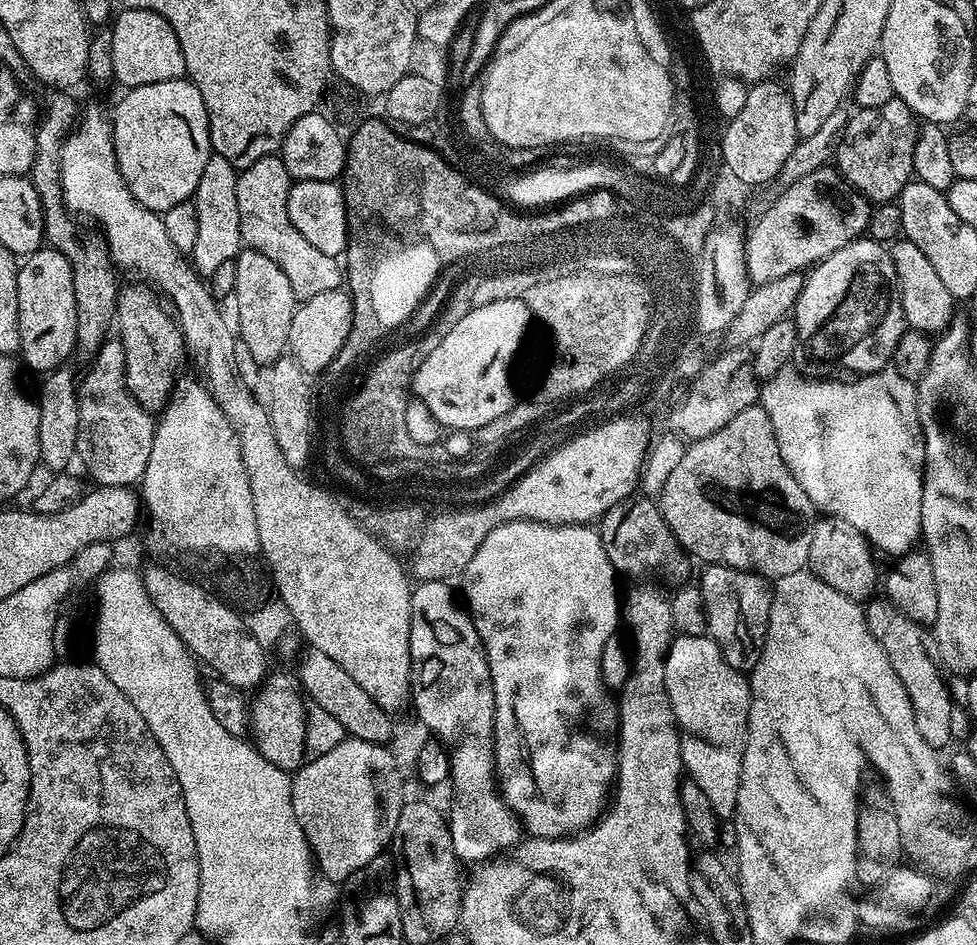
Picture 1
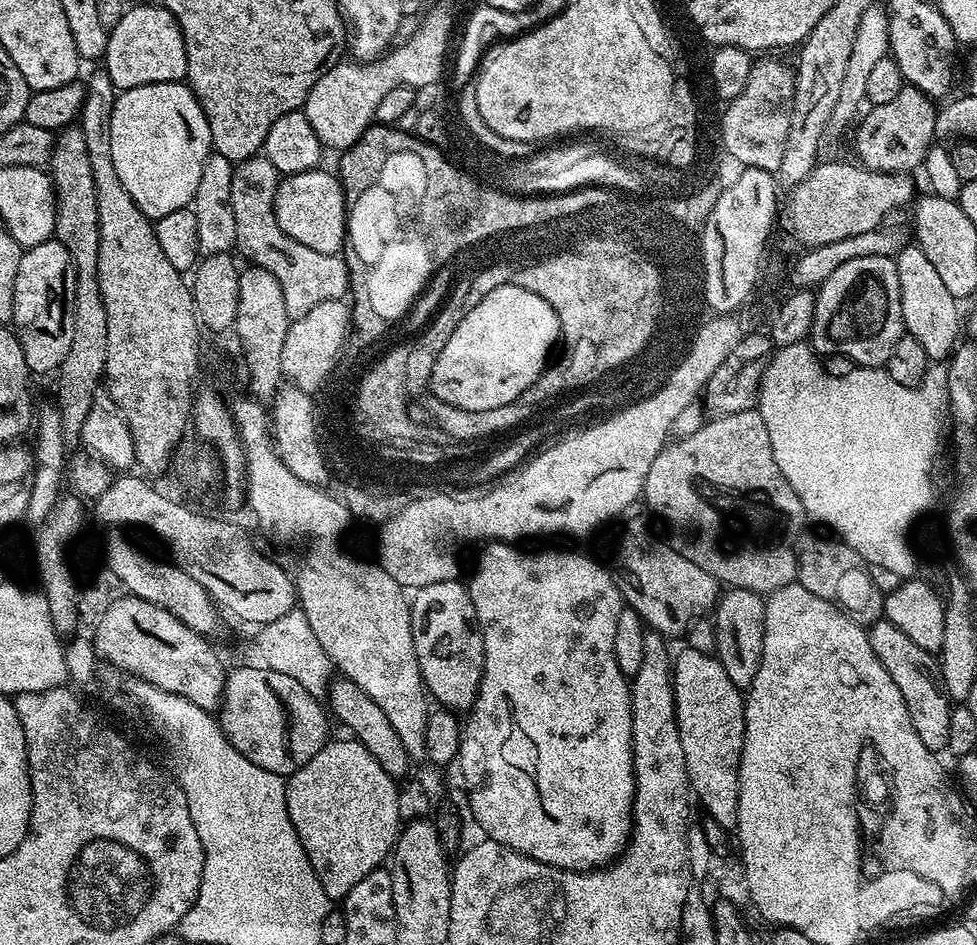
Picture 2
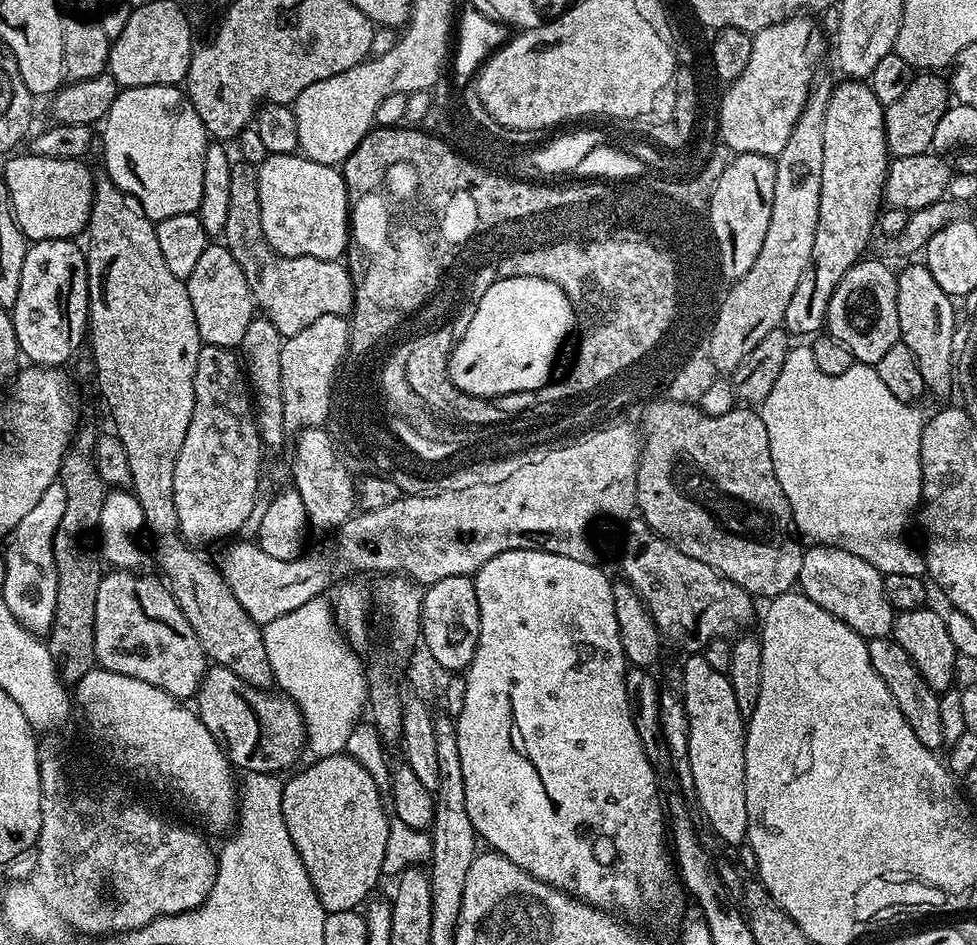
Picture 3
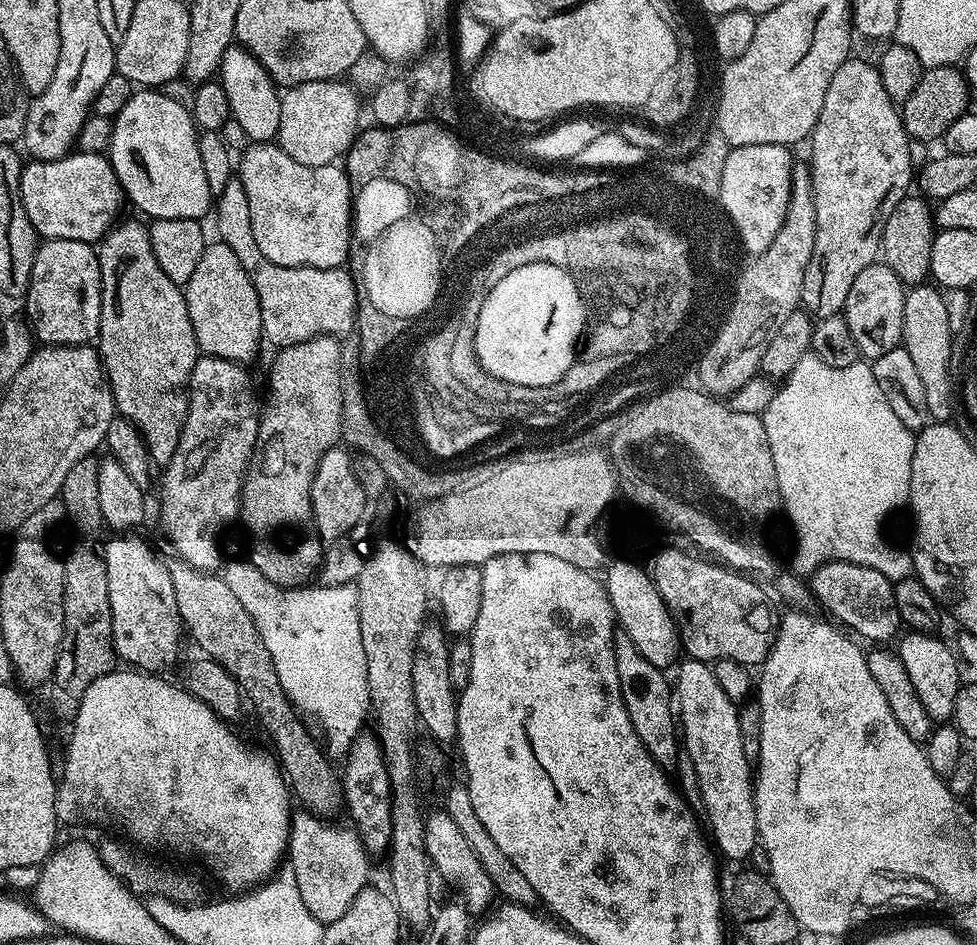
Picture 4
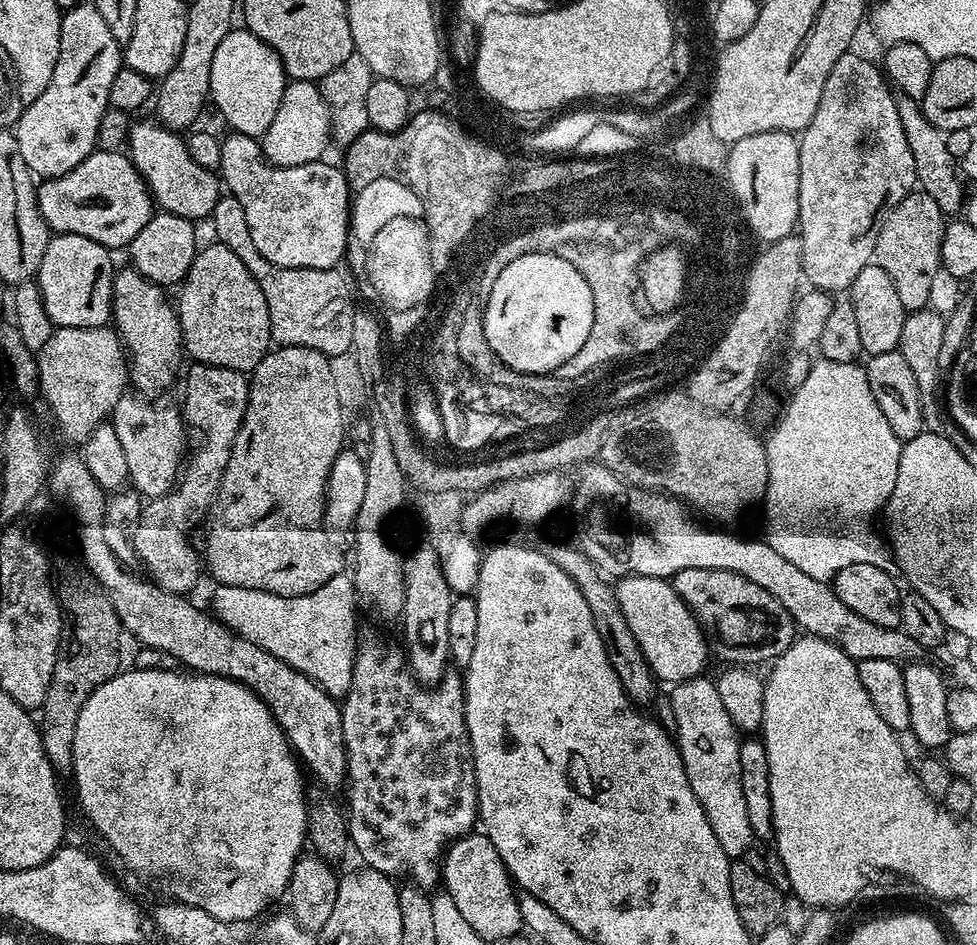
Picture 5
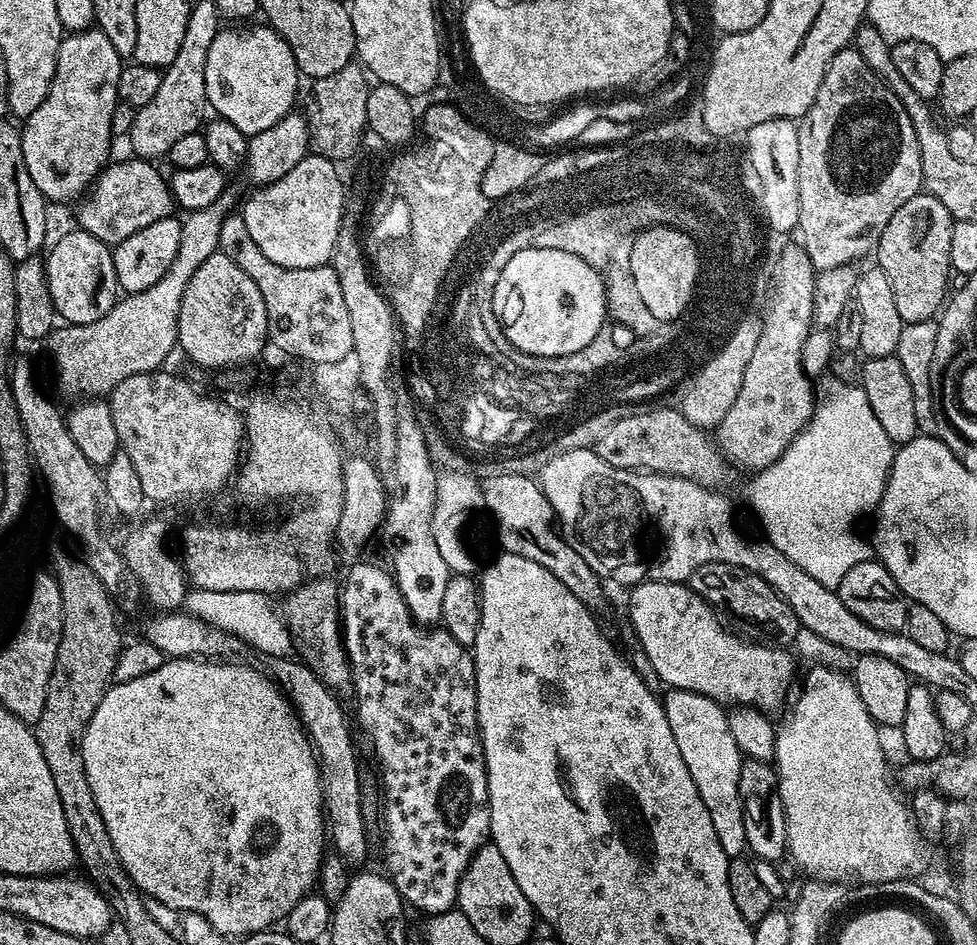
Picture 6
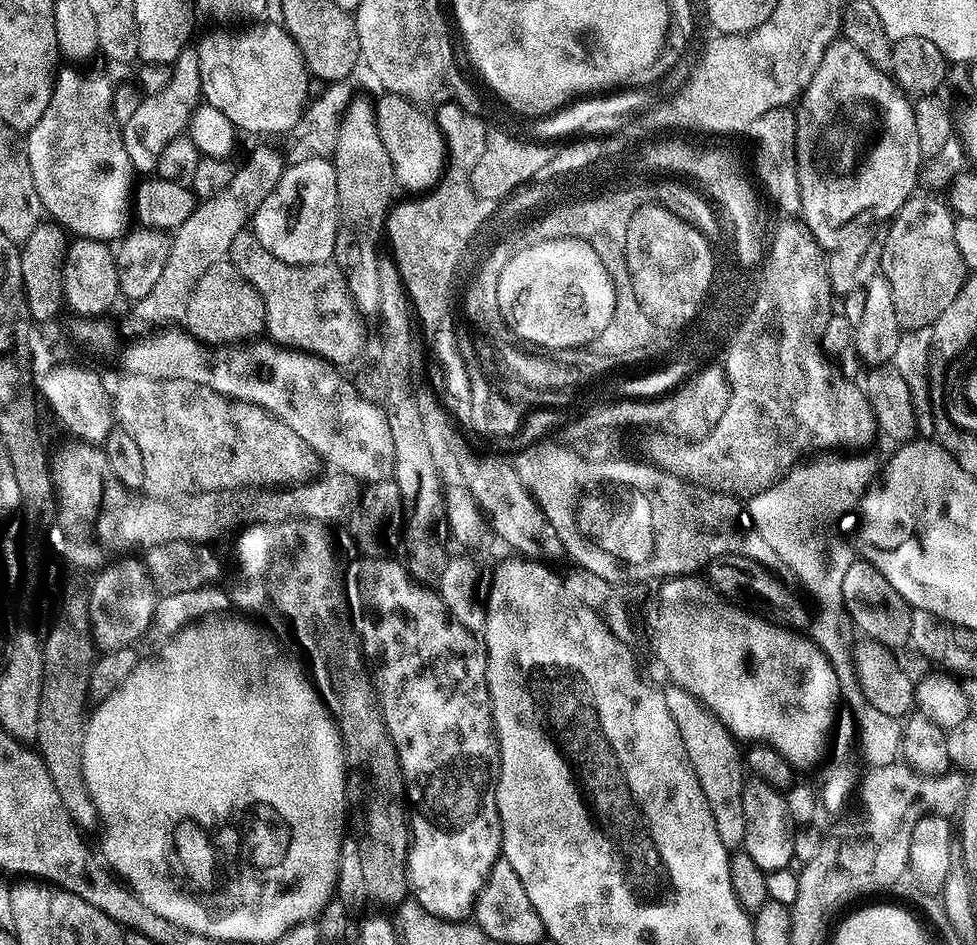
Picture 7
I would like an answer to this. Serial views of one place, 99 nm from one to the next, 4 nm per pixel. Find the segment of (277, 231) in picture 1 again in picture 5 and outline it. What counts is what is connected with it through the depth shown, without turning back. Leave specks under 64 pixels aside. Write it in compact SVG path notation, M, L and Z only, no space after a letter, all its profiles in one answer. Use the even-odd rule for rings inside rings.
M231 194L221 195L220 201L214 206L214 210L211 214L212 231L215 239L222 246L229 247L234 252L235 257L239 259L249 270L250 274L257 280L258 286L262 288L262 293L266 298L266 305L269 306L270 316L270 330L272 331L271 339L275 341L277 345L289 348L290 346L302 346L303 348L309 348L310 350L318 350L323 356L327 357L343 357L352 347L353 329L354 329L354 316L357 309L352 306L352 292L348 289L348 282L350 284L349 277L336 268L283 268L282 266L274 266L266 258L262 258L262 254L258 254L258 246L254 246L254 238L250 238L250 226L246 226L246 210L242 210L242 202L238 202L238 198Z

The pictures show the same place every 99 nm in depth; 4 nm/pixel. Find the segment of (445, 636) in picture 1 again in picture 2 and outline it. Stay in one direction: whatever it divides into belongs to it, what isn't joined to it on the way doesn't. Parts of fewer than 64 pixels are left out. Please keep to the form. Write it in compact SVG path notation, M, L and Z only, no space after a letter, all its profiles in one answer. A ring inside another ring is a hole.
M459 579L415 589L410 600L414 650L425 689L437 705L449 710L471 709L482 682L484 639L476 623L474 602Z

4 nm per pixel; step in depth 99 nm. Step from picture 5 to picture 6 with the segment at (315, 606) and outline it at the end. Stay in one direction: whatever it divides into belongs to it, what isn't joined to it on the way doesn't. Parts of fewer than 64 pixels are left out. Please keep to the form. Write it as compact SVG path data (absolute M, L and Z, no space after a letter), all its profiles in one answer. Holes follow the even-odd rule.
M192 588L187 591L182 606L192 616L202 618L206 623L213 624L216 628L231 633L245 645L250 644L252 647L260 650L266 654L265 657L288 656L292 650L292 637L288 632L288 626L283 615L277 610L277 607L275 610L271 602L273 601L267 595L254 591L216 592Z

